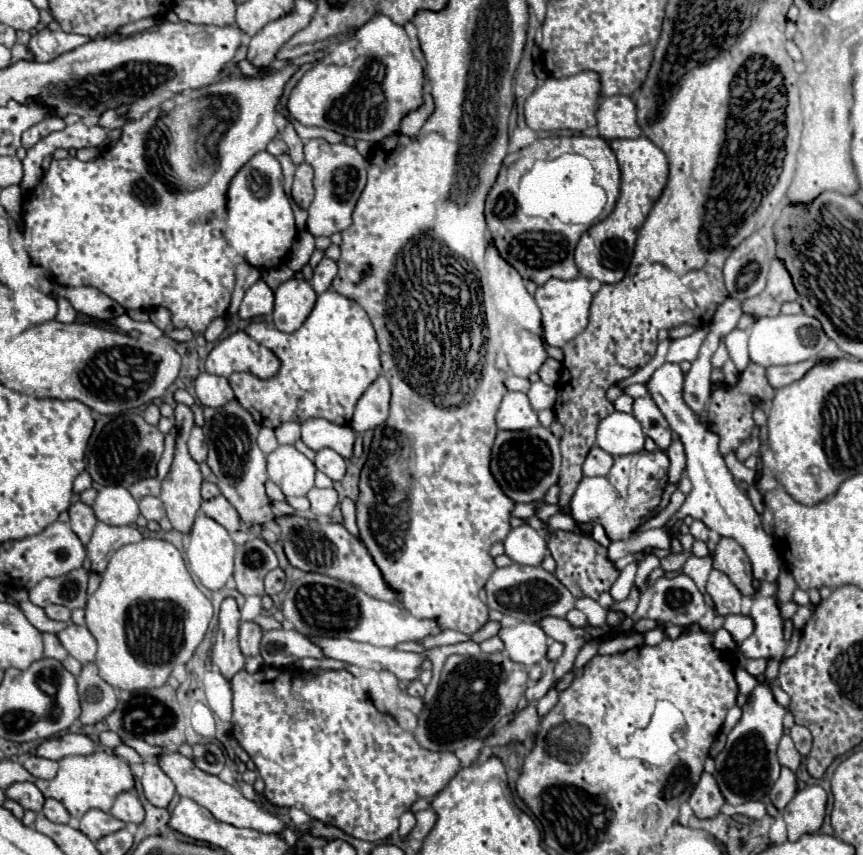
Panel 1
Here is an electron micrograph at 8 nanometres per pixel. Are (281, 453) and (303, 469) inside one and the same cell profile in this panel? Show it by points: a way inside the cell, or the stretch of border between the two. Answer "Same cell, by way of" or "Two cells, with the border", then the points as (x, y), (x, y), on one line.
Same cell, by way of (294, 460)

